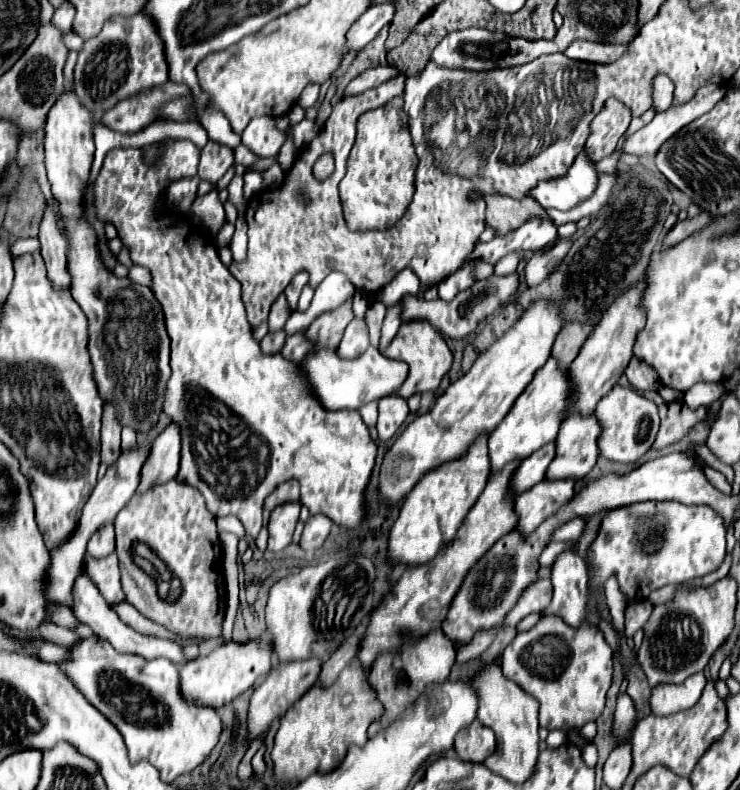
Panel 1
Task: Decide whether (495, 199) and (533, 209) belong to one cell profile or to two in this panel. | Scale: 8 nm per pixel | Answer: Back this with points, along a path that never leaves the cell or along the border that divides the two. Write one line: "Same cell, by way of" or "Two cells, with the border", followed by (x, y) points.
Same cell, by way of (531, 209)

